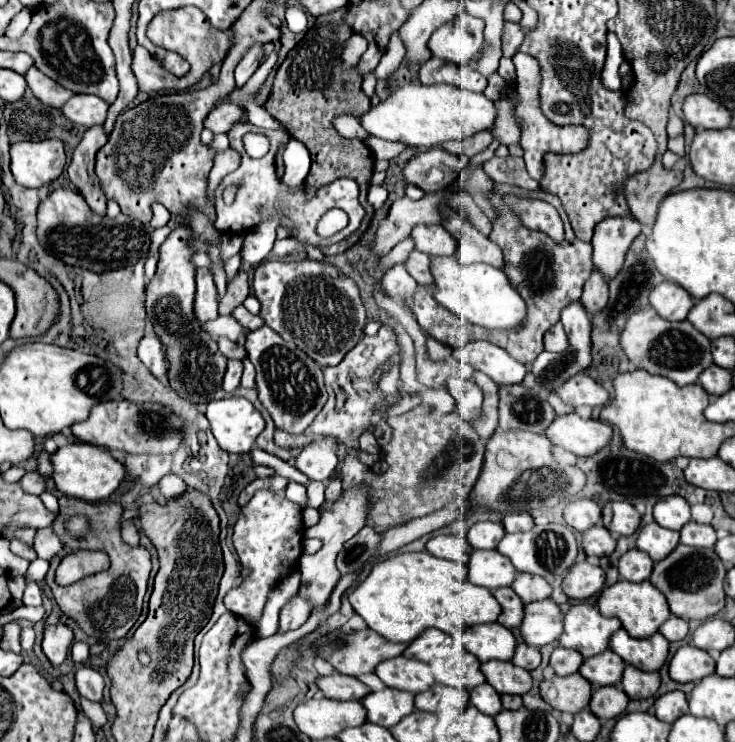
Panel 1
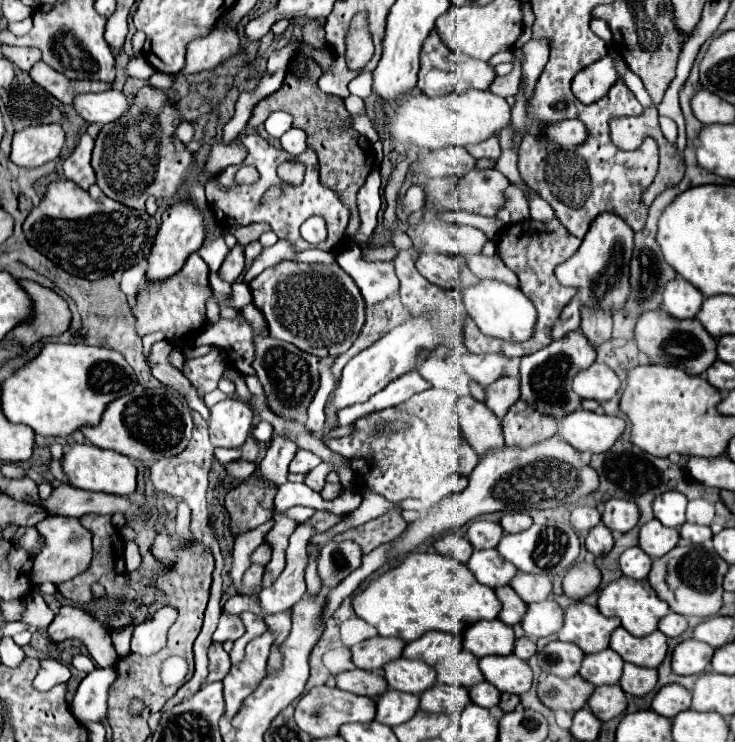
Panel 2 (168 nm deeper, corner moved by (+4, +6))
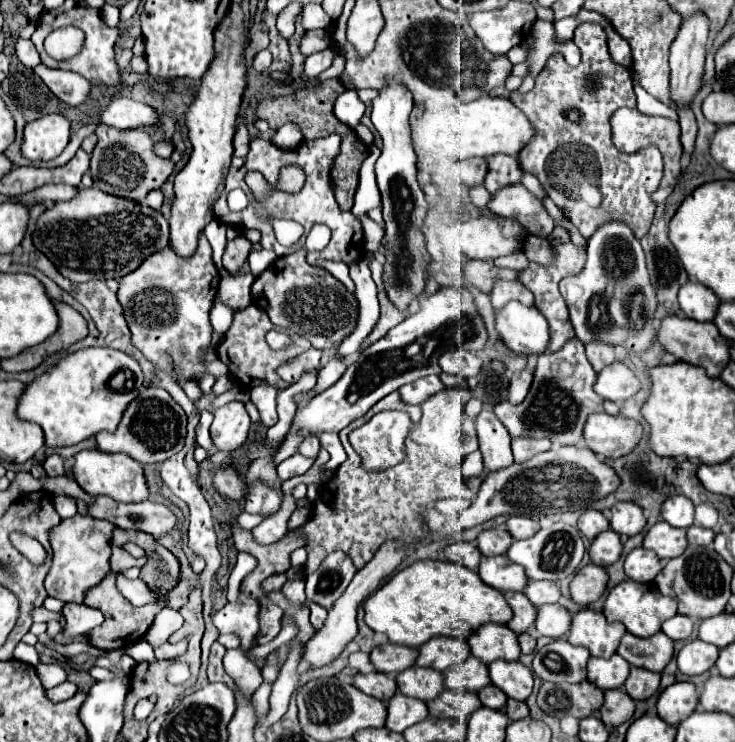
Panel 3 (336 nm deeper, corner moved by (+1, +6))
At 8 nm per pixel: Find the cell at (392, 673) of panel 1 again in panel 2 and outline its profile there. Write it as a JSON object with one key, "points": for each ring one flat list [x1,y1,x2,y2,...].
{"points":[[398,658,384,666,384,678,392,690,422,694,436,684,436,670,422,660]]}

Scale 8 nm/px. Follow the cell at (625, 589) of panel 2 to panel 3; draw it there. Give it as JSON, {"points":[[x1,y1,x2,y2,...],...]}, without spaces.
{"points":[[623,580,609,592,605,606,603,606,603,614,609,622,615,622,615,620,623,622,627,632,631,632,639,638,649,638,661,630,661,624,667,618,677,614,677,604,675,604,675,600,663,596,653,582,641,584,641,582,633,582,633,580]]}

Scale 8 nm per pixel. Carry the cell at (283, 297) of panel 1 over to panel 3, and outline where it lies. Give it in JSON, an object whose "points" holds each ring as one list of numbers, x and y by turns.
{"points":[[305,250,277,258,257,280,253,282,253,302,267,312,275,326,287,328,293,334,303,336,313,348,329,352,339,346,357,326,359,304,353,292,349,292,327,270,307,264]]}

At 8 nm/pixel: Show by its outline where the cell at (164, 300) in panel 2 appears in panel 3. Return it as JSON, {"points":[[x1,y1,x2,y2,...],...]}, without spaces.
{"points":[[203,234,199,238,197,252,189,258,175,256,171,248,149,256,135,272,121,280,121,288,117,290,135,348,139,348,149,362,173,378,183,374,199,380,203,372,209,372,215,378,229,376,227,365,220,359,211,364,203,362,203,354,212,340,209,310,213,306,217,286,219,272,211,260,211,246]]}

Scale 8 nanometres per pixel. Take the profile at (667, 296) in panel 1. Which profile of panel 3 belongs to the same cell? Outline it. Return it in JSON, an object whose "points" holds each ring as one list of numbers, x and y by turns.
{"points":[[687,282,679,288,679,308,687,318,711,320,717,306,719,298,699,282]]}

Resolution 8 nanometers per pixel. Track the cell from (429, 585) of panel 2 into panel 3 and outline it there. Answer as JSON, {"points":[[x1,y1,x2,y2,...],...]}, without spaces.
{"points":[[419,560,403,568,365,600,363,610,371,630,383,632,389,642,411,648,439,634,467,640,475,628,487,622,511,620,511,608,499,590,487,586,477,572,449,560]]}

